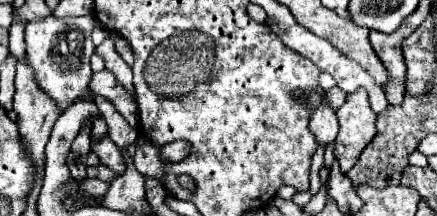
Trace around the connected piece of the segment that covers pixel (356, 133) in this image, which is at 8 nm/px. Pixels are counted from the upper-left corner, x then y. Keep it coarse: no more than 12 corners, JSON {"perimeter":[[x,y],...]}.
{"perimeter":[[364,88],[336,110],[334,156],[346,174],[376,134]]}

